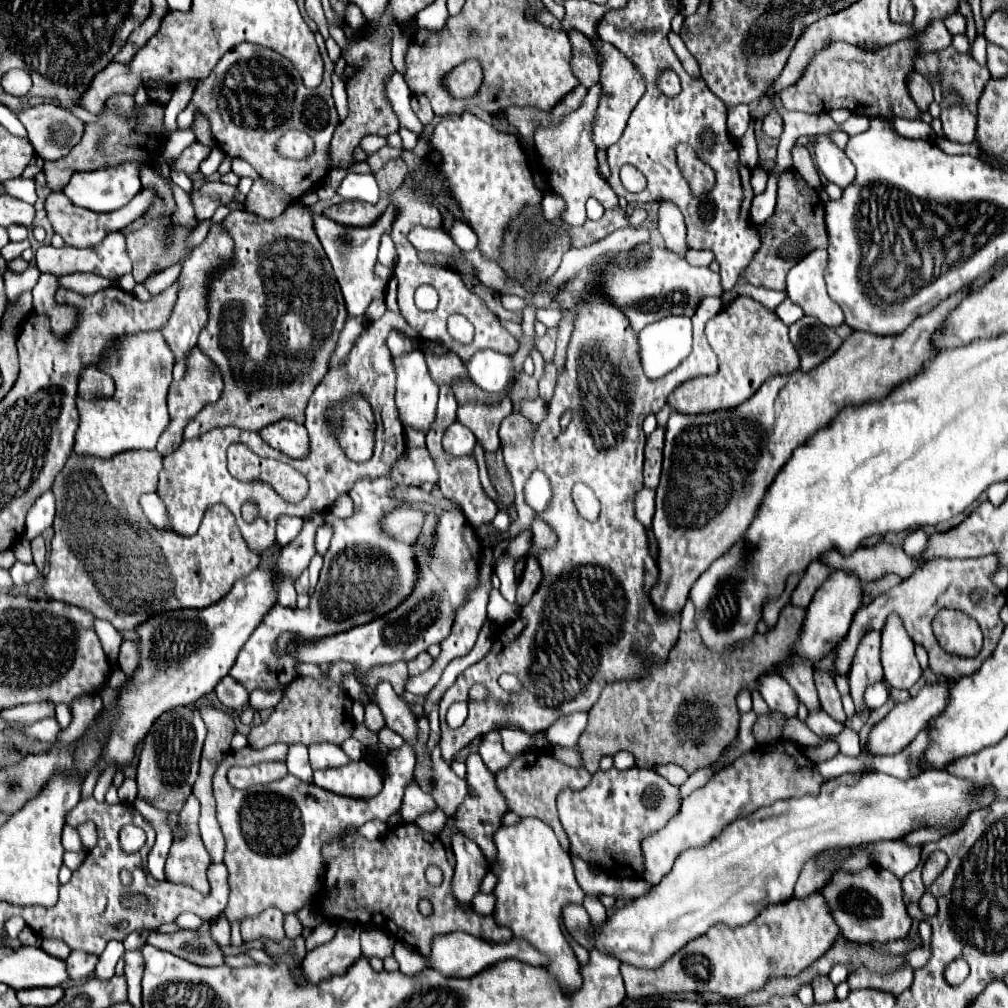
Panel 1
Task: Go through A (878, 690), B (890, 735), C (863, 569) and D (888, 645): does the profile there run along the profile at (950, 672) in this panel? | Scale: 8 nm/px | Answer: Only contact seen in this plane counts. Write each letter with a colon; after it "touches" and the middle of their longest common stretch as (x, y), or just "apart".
A: apart
B: touches (946, 679)
C: touches (914, 570)
D: touches (900, 623)

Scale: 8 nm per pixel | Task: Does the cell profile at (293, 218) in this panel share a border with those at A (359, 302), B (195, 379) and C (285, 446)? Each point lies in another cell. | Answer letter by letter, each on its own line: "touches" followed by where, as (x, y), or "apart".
A: touches (331, 265)
B: touches (216, 367)
C: touches (290, 420)

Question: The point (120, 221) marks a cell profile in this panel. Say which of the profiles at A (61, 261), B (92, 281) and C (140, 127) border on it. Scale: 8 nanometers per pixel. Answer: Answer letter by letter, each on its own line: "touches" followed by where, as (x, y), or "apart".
A: touches (96, 244)
B: apart
C: touches (153, 188)

